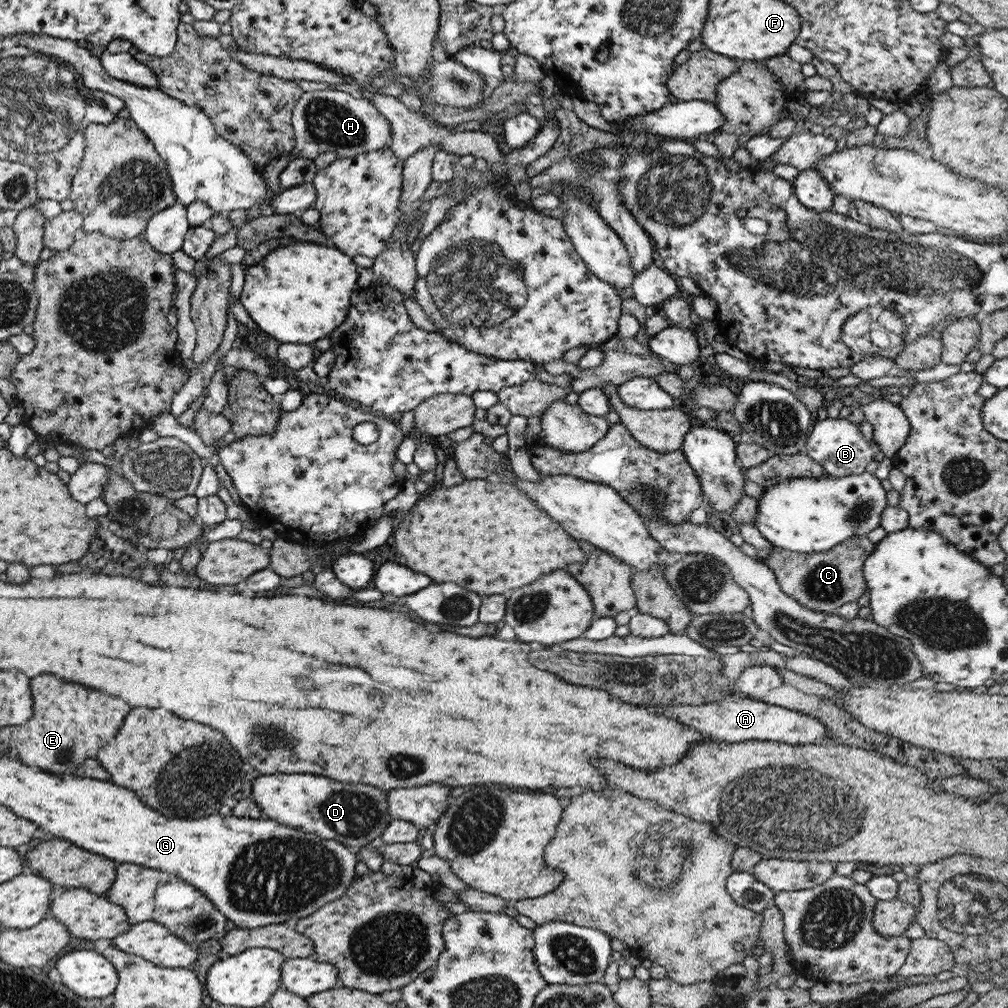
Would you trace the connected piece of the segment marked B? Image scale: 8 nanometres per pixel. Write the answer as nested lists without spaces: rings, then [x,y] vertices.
[[[843,418],[814,420],[804,444],[803,452],[824,468],[825,476],[842,477],[858,475],[864,472],[865,466],[873,460],[871,443],[859,432],[855,423]]]

